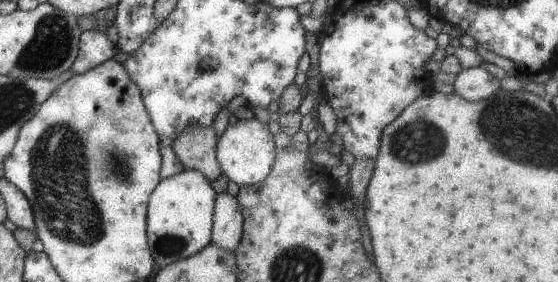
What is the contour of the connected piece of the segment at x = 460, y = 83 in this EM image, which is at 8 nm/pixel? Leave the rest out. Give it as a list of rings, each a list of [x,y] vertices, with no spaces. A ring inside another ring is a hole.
[[[477,66],[459,70],[452,91],[459,97],[474,102],[492,96],[499,89],[499,80],[482,66]]]

